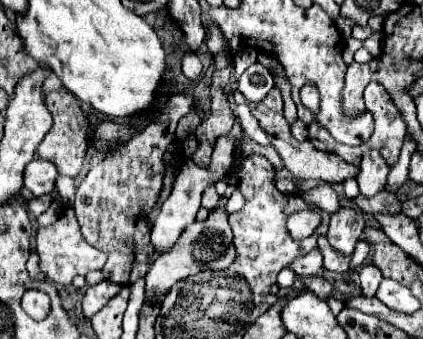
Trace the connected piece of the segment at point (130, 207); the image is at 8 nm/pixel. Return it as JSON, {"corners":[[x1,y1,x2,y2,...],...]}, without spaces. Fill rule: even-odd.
{"corners":[[183,90,169,100,169,116,161,124,147,124,143,132,131,136,105,158,91,166,75,194,75,216,85,242,107,254,103,276,115,284,131,286,147,274,149,262,155,258,151,244,151,212,159,200,161,180,165,174,165,148,175,140,177,122,189,114,193,92]]}

